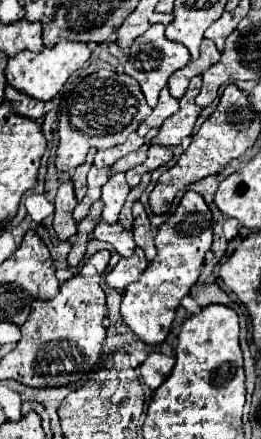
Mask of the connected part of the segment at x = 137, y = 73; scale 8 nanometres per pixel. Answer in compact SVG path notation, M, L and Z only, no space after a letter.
M155 24L145 34L135 38L135 42L131 44L129 56L127 56L127 62L125 62L125 74L137 80L137 84L141 86L141 92L147 98L147 104L151 108L155 108L157 100L159 100L159 92L161 92L161 88L167 86L169 76L175 70L185 68L187 64L189 64L189 50L185 46L181 46L181 44L175 44L175 42L167 40L165 38L165 26Z

